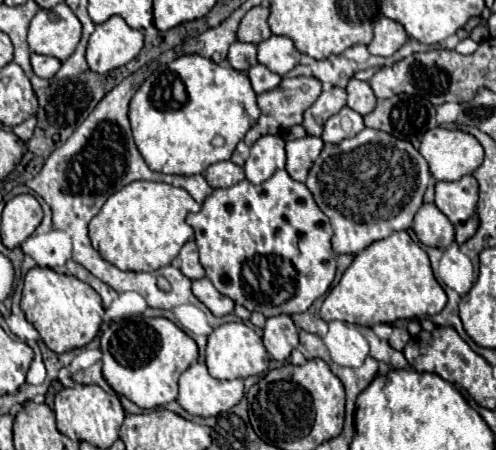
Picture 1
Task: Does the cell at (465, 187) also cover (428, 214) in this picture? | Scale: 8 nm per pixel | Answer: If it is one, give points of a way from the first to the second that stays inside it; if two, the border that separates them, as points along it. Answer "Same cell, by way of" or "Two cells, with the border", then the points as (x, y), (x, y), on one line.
Two cells, with the border (434, 203), (438, 210), (455, 225)

